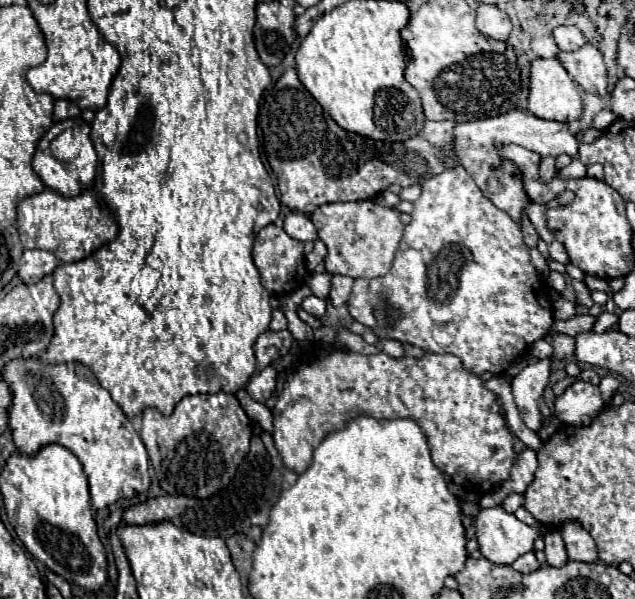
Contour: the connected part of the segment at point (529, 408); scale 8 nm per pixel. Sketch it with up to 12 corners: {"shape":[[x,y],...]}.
{"shape":[[539,359],[511,379],[523,423],[541,439],[559,427],[545,423],[539,397],[549,383],[551,361]]}

